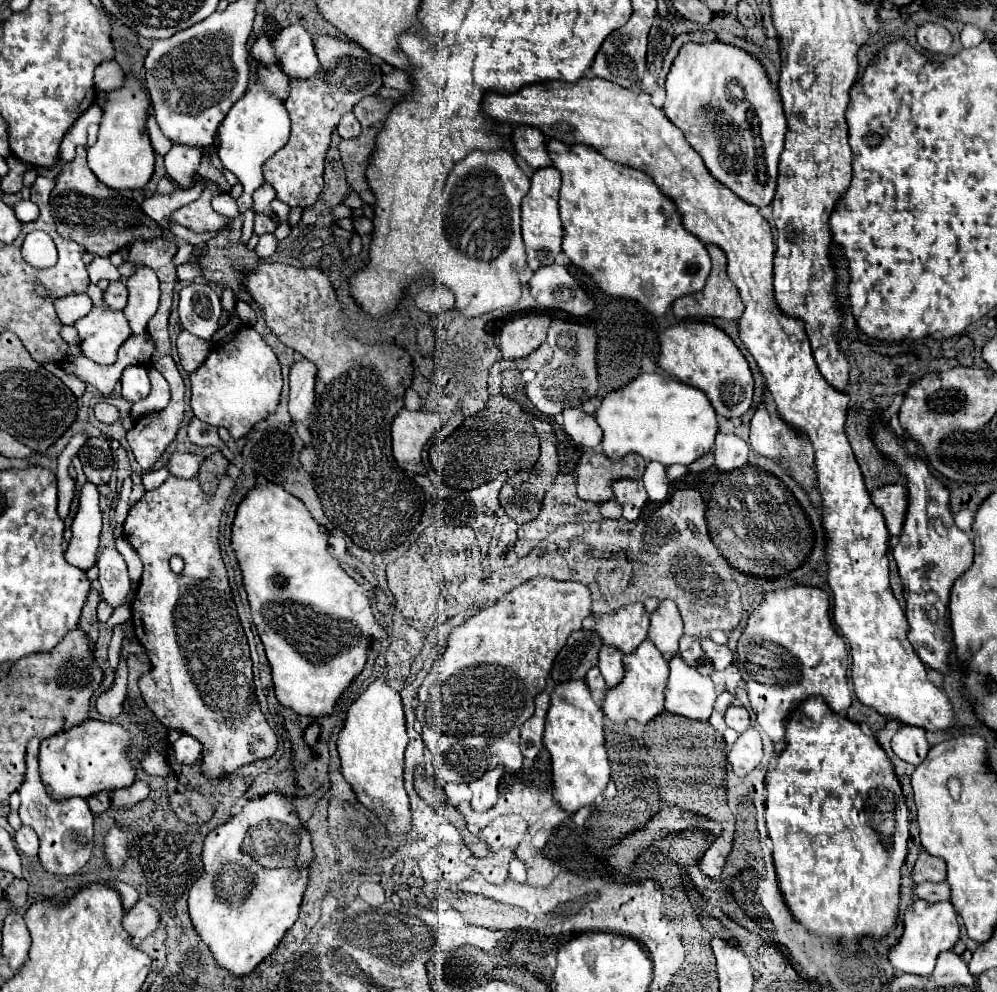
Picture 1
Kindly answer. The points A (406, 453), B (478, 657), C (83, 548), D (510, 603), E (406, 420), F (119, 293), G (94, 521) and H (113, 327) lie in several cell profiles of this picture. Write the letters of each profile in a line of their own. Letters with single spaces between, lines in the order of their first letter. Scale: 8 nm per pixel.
A E
B D
C G
F
H

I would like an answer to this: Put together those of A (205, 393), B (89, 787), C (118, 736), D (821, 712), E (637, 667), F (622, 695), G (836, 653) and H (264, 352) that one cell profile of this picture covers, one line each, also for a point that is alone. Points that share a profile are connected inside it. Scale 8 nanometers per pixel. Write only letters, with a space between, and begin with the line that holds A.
A H
B C
D
E F
G

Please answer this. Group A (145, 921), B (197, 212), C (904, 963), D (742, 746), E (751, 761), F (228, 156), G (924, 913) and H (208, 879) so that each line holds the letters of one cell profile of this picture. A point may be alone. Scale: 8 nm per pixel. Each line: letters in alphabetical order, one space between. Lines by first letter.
A
B
C G
D E
F
H

